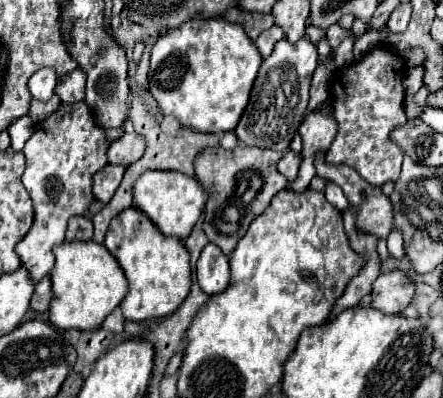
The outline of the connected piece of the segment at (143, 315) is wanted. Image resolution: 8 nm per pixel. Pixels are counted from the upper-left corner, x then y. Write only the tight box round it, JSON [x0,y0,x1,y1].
[105,208,191,322]

